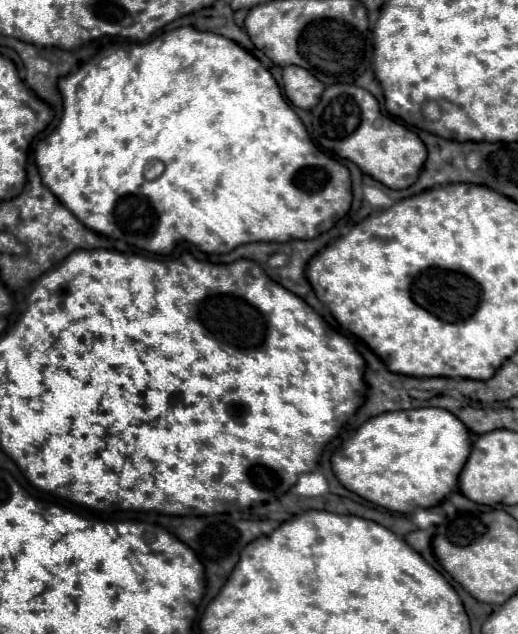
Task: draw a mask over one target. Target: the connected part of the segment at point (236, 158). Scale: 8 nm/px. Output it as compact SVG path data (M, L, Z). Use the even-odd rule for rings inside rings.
M180 27L174 31L158 33L142 43L118 41L116 45L92 57L90 61L82 63L78 71L60 79L60 93L64 99L64 115L58 129L46 137L48 145L42 145L42 141L36 145L34 151L36 165L42 175L42 183L62 201L62 205L68 207L80 223L88 225L88 229L100 235L122 239L128 245L134 245L154 255L170 255L180 243L190 243L204 253L222 255L222 253L230 253L232 249L244 243L256 243L256 241L286 243L292 239L302 239L302 241L314 239L330 231L334 223L350 211L352 205L350 171L336 159L322 153L312 143L304 123L282 97L282 91L276 79L270 75L270 71L254 55L250 55L238 43L222 35L198 31L194 27ZM152 159L164 163L164 173L154 181L146 181L144 169L146 163Z

